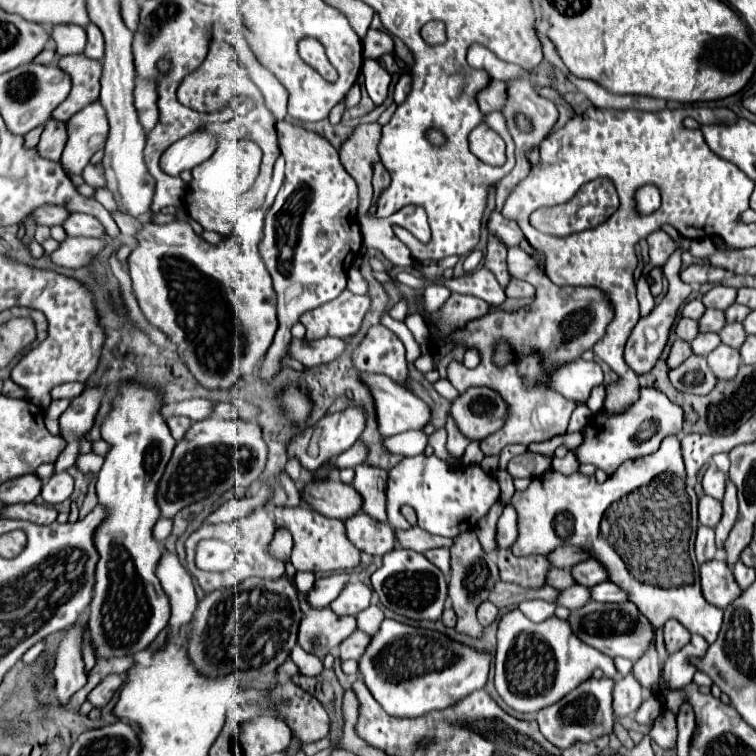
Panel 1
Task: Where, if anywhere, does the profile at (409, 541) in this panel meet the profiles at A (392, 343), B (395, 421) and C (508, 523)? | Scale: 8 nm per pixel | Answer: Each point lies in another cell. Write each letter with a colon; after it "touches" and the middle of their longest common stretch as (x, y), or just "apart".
A: apart
B: apart
C: apart

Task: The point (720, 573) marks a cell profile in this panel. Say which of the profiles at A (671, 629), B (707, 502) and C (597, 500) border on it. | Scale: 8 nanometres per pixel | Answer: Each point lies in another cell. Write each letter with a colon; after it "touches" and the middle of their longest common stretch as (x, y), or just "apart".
A: apart
B: apart
C: touches (703, 593)

